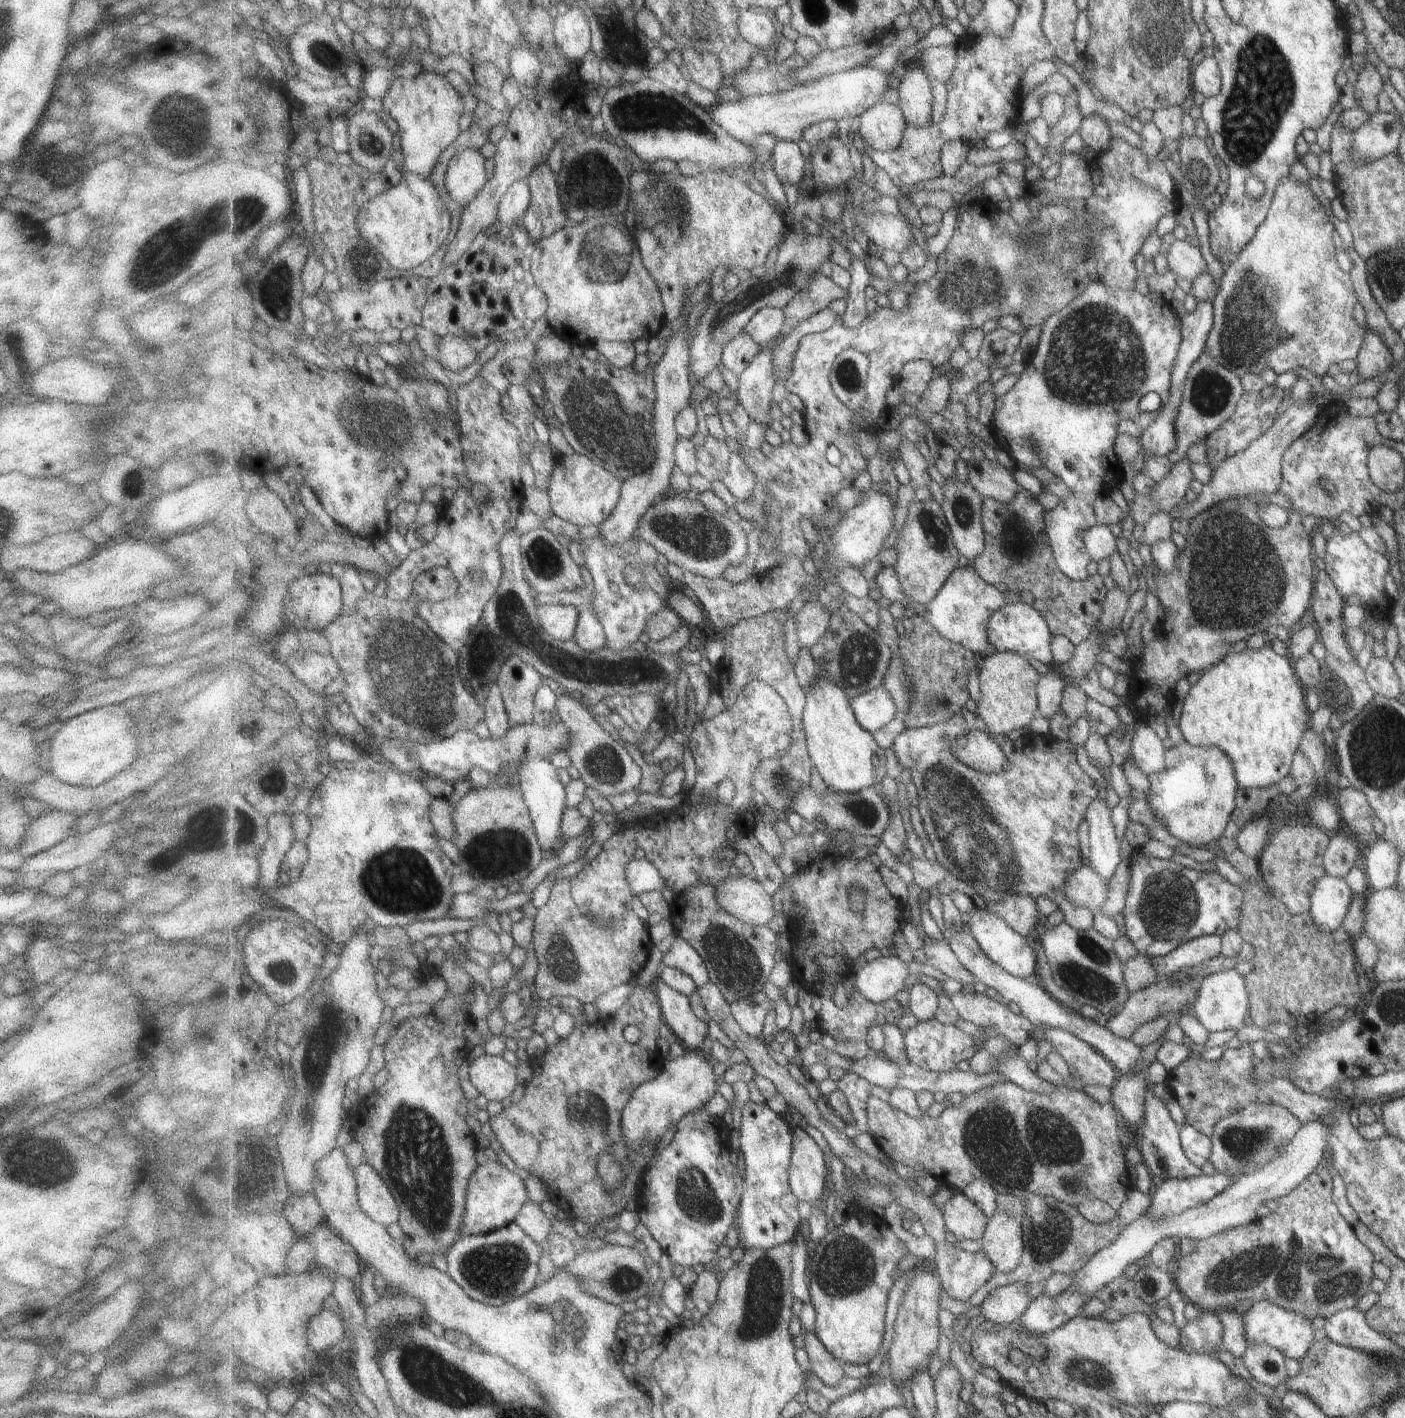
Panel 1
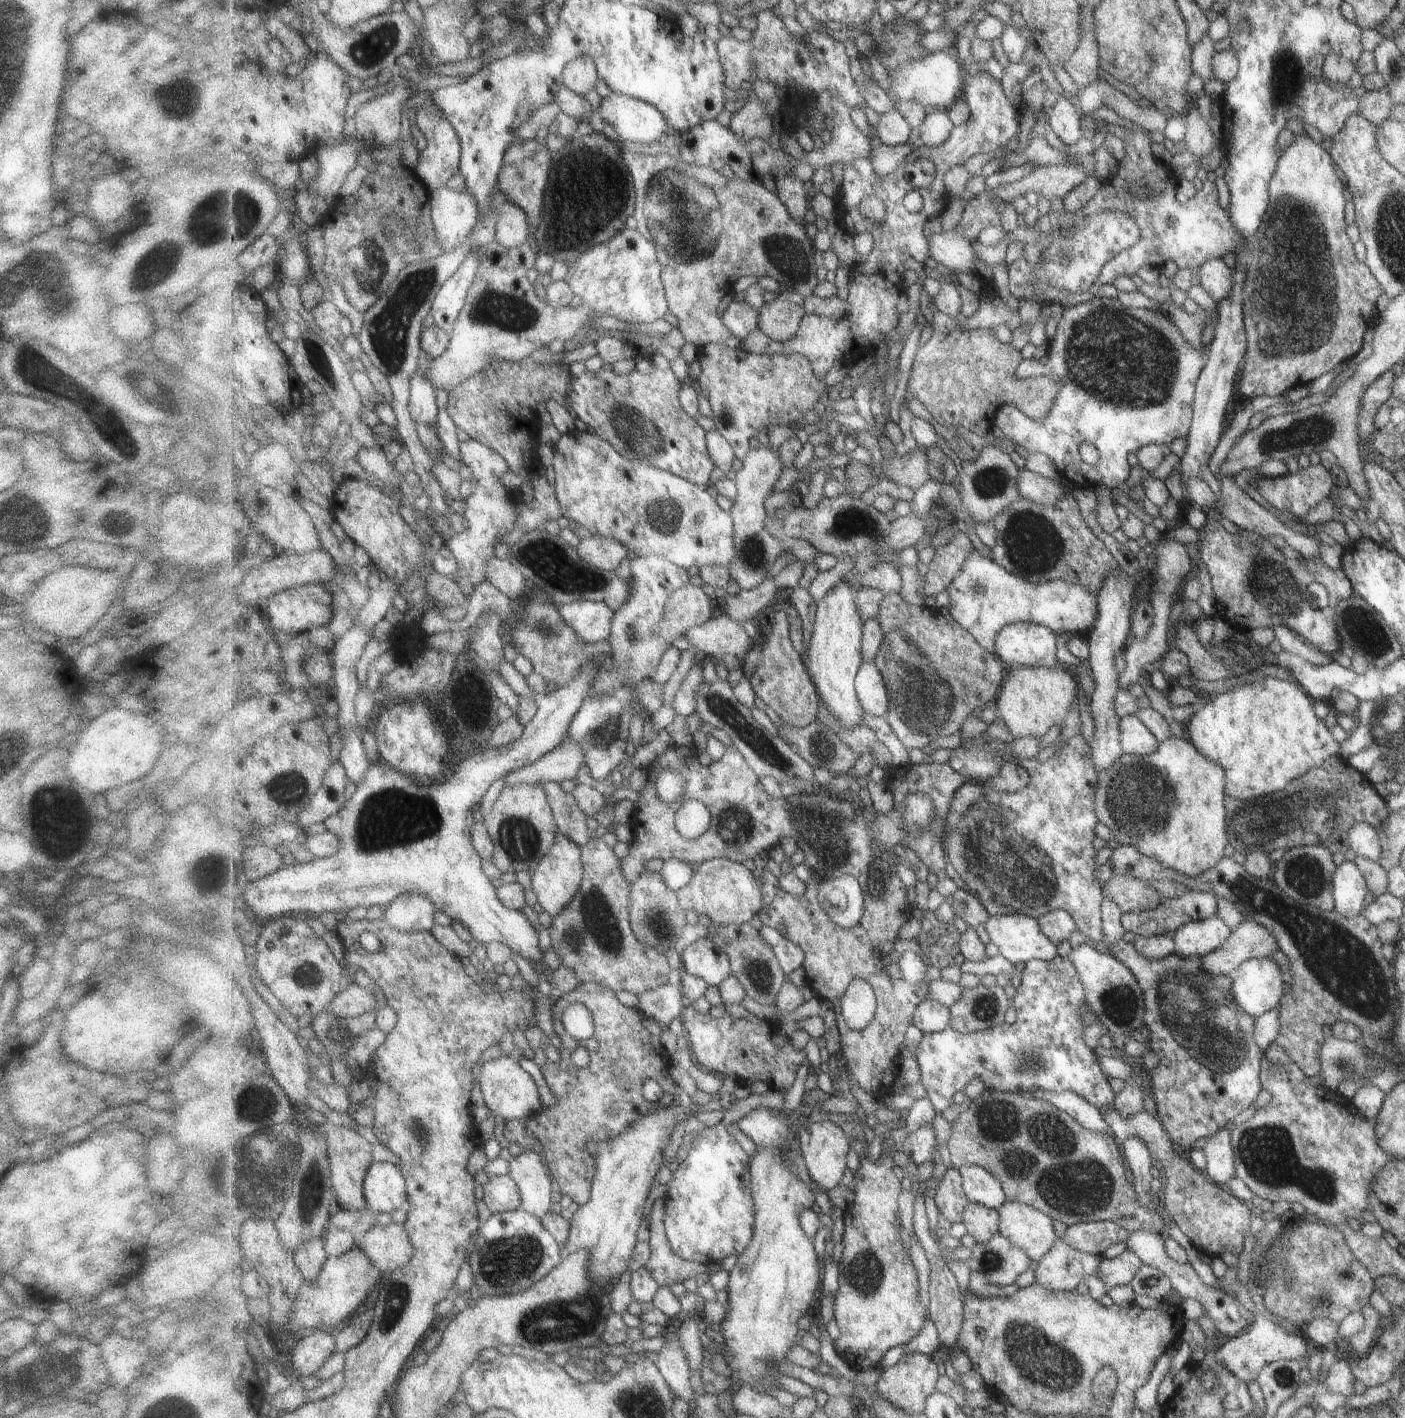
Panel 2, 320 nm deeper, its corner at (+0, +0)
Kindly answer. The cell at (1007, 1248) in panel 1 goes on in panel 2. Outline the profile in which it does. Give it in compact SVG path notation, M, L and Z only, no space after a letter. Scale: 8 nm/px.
M1007 1200L998 1211L999 1234L1023 1248L1034 1263L1041 1260L1057 1242L1054 1218L1038 1208Z

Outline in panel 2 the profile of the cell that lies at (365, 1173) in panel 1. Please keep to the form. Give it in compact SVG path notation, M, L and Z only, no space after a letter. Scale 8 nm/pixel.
M374 1161L364 1183L368 1207L379 1214L395 1212L408 1202L406 1188L406 1176L399 1164Z

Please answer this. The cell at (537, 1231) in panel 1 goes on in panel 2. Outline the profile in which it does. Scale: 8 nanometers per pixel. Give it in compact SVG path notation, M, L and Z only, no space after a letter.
M529 1151L511 1159L509 1175L518 1185L522 1210L542 1220L556 1200L550 1170L537 1152Z

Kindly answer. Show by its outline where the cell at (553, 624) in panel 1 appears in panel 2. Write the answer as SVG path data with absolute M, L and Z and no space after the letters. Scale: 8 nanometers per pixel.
M579 600L557 605L561 618L589 644L597 644L611 635L611 620L615 616L602 601Z

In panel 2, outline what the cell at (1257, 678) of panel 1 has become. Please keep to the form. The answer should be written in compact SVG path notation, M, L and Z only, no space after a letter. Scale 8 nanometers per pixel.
M1265 676L1262 680L1258 679L1248 684L1244 683L1234 686L1231 690L1227 690L1225 693L1218 692L1217 694L1213 694L1206 704L1200 704L1198 710L1196 712L1192 712L1189 720L1183 723L1185 738L1190 742L1193 748L1201 754L1201 756L1211 760L1211 762L1217 762L1217 764L1223 768L1225 782L1224 792L1226 796L1238 800L1255 799L1271 794L1271 792L1282 790L1283 786L1287 786L1291 780L1295 780L1295 778L1302 776L1311 768L1316 768L1319 764L1321 764L1321 762L1323 762L1323 760L1326 760L1329 756L1336 755L1338 752L1340 748L1339 744L1331 738L1331 734L1324 726L1324 722L1315 717L1312 704L1312 699L1306 694L1306 692L1303 692L1303 690L1299 687L1299 684L1296 684L1293 680L1277 680L1277 678Z

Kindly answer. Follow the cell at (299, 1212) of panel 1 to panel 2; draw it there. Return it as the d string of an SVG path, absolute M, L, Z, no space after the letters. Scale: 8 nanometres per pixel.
M319 1238L302 1243L294 1257L298 1267L302 1269L304 1280L307 1283L315 1283L329 1256L324 1247L324 1239Z

